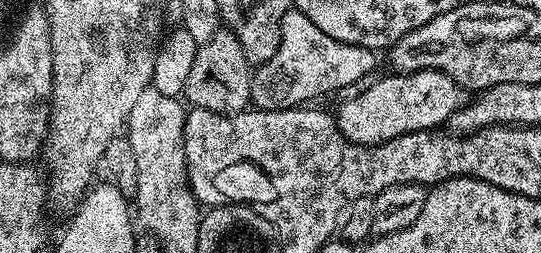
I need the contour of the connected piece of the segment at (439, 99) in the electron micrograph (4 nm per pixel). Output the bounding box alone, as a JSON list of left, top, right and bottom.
[335,70,465,146]

